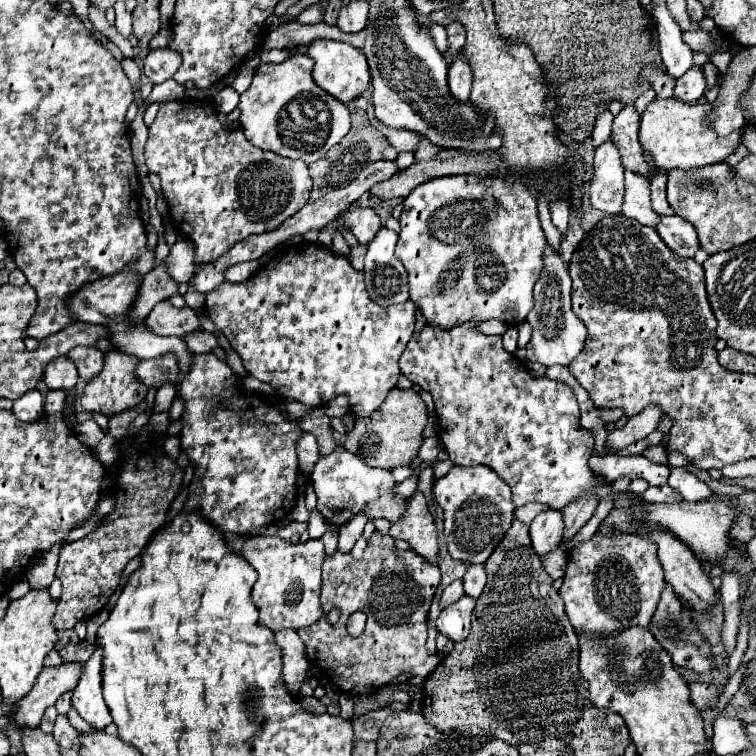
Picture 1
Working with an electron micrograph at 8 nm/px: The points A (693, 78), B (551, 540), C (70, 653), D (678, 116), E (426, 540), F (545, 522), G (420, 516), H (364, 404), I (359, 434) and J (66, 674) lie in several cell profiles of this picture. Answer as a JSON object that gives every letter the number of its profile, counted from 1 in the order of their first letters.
{"A":1,"B":2,"C":3,"D":4,"E":5,"F":2,"G":5,"H":6,"I":7,"J":8}

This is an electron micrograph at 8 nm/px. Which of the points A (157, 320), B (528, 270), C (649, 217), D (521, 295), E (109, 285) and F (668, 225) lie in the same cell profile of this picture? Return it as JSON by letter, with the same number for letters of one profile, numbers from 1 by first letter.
{"A":1,"B":2,"C":3,"D":2,"E":4,"F":5}

